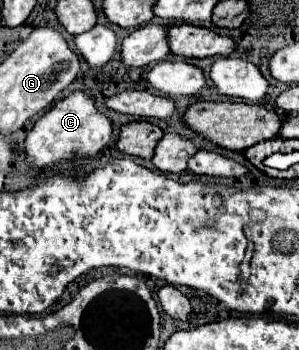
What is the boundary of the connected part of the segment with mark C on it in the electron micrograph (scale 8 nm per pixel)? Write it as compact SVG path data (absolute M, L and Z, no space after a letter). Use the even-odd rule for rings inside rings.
M76 90L64 100L56 102L42 118L36 120L34 128L28 132L26 138L26 152L28 164L46 168L60 160L70 160L74 152L78 158L96 156L112 138L112 120L96 108L96 96L84 90Z

